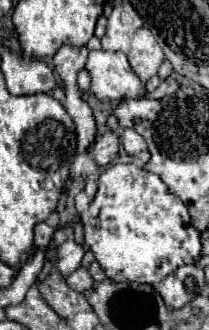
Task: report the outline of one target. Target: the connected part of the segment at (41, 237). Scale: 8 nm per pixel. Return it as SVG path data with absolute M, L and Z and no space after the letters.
M38 223L38 225L36 225L36 229L34 229L34 233L36 233L34 247L38 247L38 249L44 249L44 247L46 247L46 245L52 241L54 227L50 227L48 223Z

